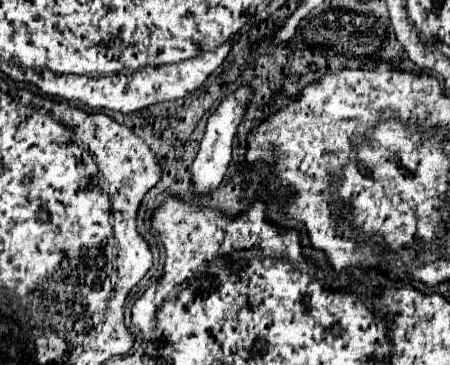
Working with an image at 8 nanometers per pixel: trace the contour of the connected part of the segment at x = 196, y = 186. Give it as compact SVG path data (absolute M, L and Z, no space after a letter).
M240 86L232 96L228 96L220 106L218 110L210 116L208 120L208 126L206 126L206 134L204 134L204 140L200 144L200 150L198 150L198 156L192 164L192 194L194 196L204 196L204 194L212 194L226 170L228 170L228 164L230 164L230 158L232 158L232 140L234 140L234 134L236 134L236 128L244 116L244 110L246 110L246 104L250 102L250 96L252 92L244 86Z

